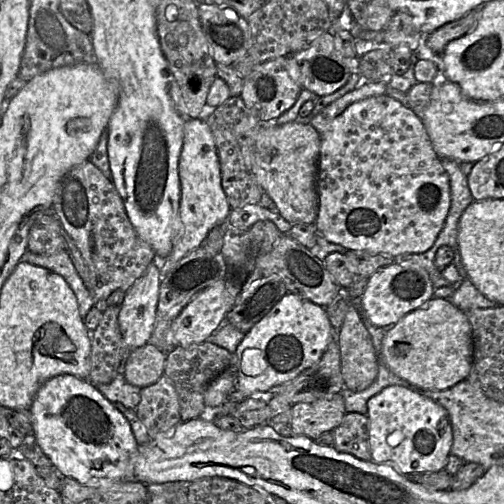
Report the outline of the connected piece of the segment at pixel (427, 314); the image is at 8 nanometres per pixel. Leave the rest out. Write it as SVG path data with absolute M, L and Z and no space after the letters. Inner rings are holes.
M432 297L386 328L381 356L396 376L425 390L446 390L465 380L473 363L473 340L466 313L448 299Z

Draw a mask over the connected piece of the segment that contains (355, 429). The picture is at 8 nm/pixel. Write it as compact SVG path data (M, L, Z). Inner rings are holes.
M350 412L344 415L341 423L333 430L333 447L343 453L370 461L369 419L366 414Z

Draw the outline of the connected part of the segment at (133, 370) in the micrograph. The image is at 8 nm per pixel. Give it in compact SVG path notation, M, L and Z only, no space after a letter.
M151 343L134 349L123 367L125 380L141 389L156 383L165 373L166 355Z

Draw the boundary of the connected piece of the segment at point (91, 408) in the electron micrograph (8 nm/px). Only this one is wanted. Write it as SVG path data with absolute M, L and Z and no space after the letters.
M60 375L49 379L37 391L29 411L33 417L33 434L37 443L62 478L72 478L81 484L93 478L134 480L133 464L139 444L131 425L113 403L88 380L73 375Z

